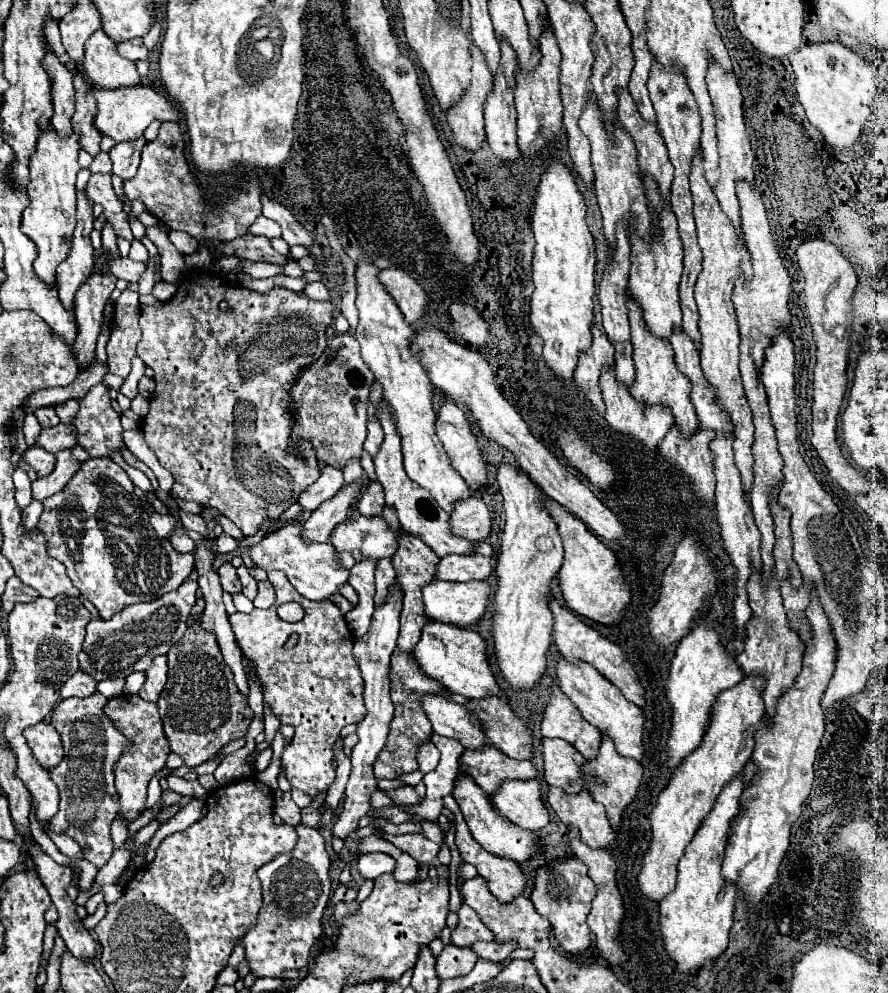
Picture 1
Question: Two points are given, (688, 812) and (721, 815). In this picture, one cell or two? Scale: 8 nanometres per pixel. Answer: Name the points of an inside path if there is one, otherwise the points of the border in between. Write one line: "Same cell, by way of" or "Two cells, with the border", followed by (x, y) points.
Two cells, with the border (678, 866), (681, 857), (685, 854), (687, 845), (693, 840), (697, 829), (701, 827), (705, 817), (713, 810), (721, 791), (739, 773), (742, 773)

